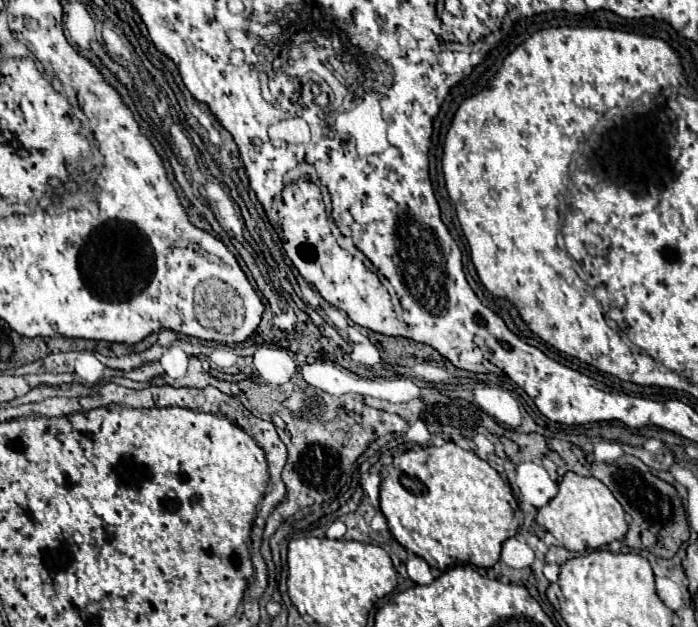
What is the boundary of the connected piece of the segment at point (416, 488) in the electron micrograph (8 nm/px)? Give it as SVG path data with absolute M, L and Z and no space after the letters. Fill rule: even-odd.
M445 442L439 448L433 446L427 450L409 450L395 458L391 466L383 466L380 508L397 542L437 570L447 570L457 562L491 568L499 560L501 544L509 536L515 536L519 528L519 506L511 494L509 484L505 484L499 472L481 460L475 452L463 450L453 442Z

